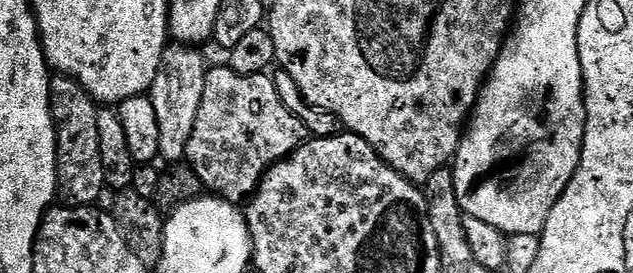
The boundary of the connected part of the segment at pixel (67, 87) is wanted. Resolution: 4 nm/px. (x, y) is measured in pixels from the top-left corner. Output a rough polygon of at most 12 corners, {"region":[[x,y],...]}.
{"region":[[69,75],[49,80],[57,189],[69,205],[106,190],[98,104]]}

